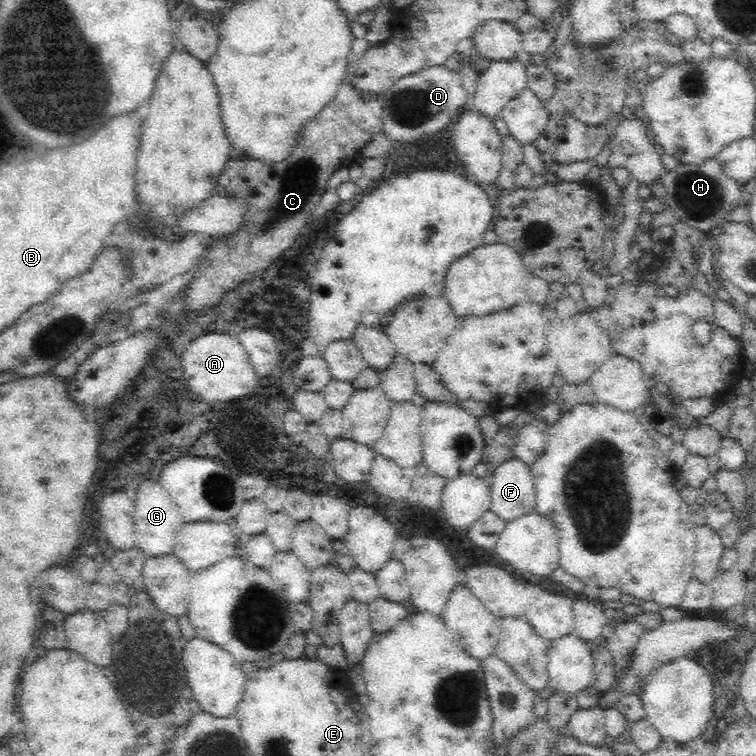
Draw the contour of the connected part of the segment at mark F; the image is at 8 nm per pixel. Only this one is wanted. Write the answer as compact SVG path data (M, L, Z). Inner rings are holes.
M514 457L500 462L484 478L490 493L488 510L509 521L531 512L534 484L529 466Z

